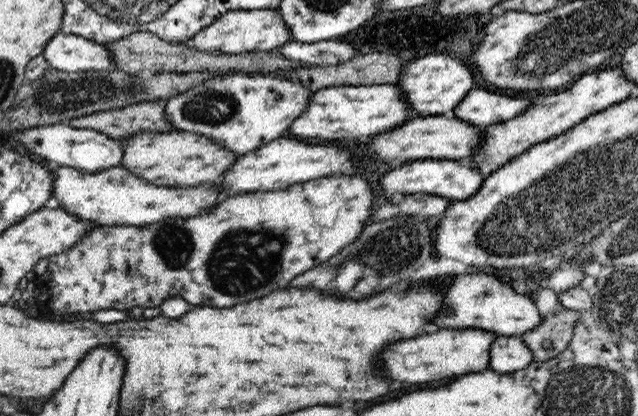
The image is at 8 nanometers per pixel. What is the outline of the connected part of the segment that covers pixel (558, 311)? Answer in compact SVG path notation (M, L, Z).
M539 287L530 297L536 303L542 322L529 332L519 336L530 349L532 361L544 361L566 350L572 338L572 324L566 308L556 302L556 294L548 287Z

